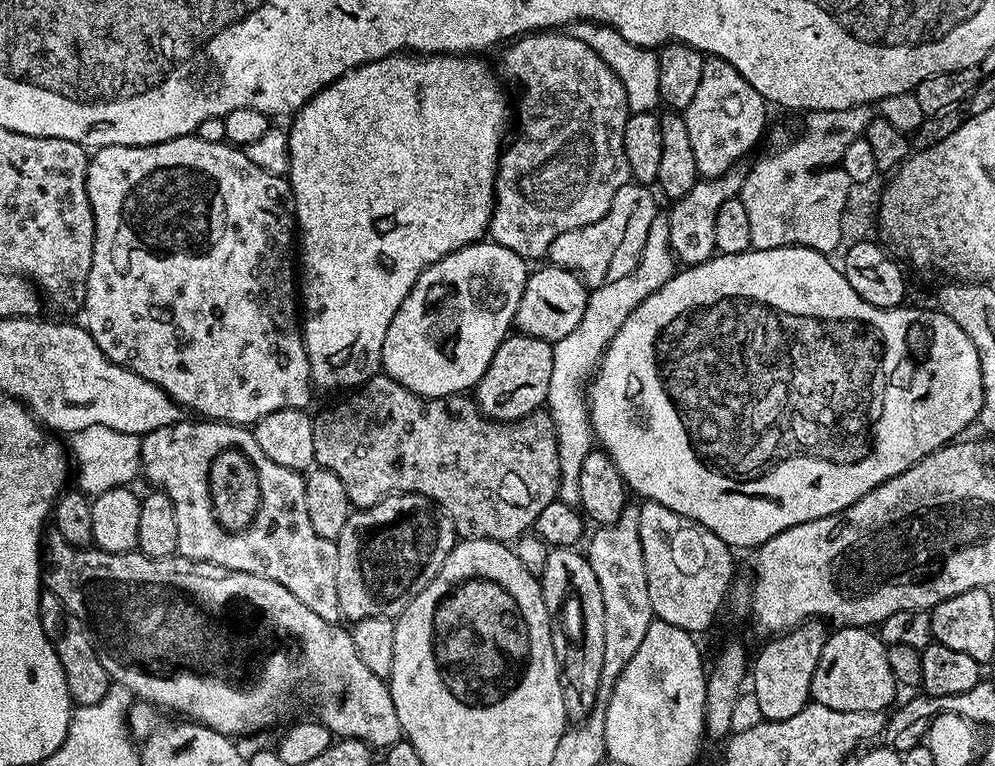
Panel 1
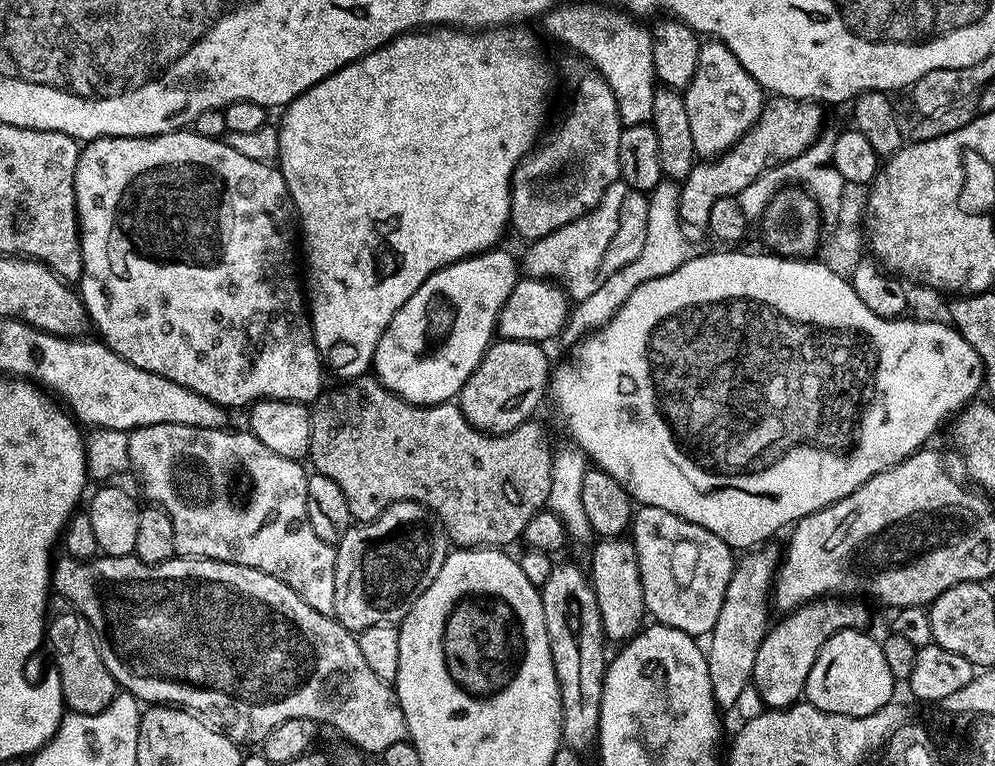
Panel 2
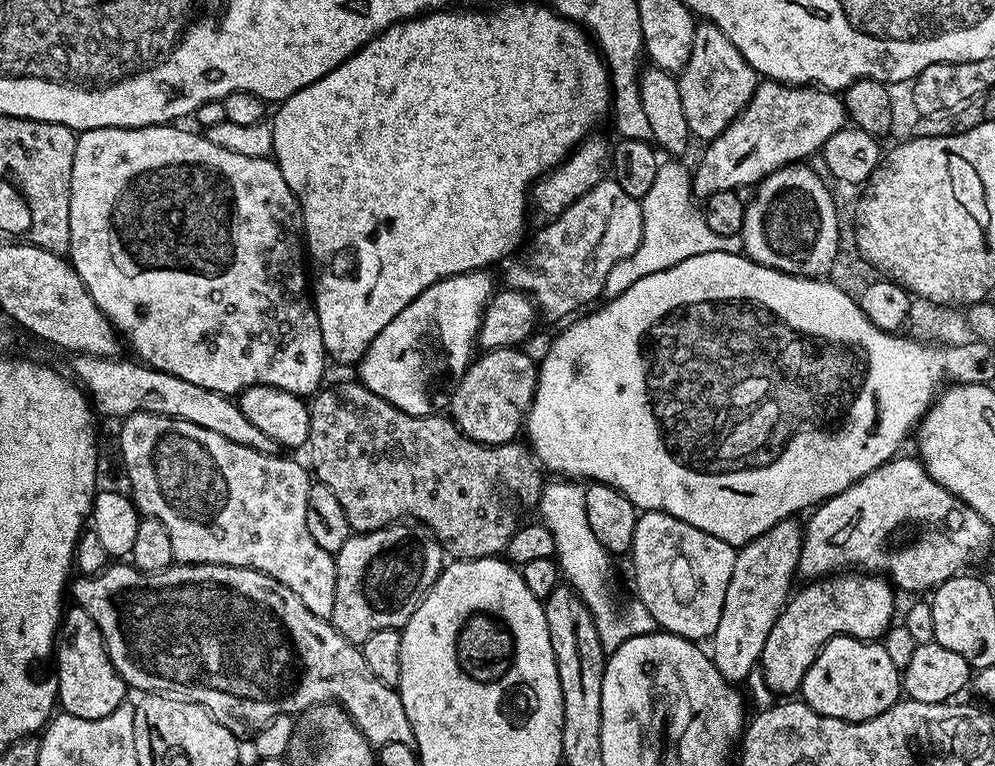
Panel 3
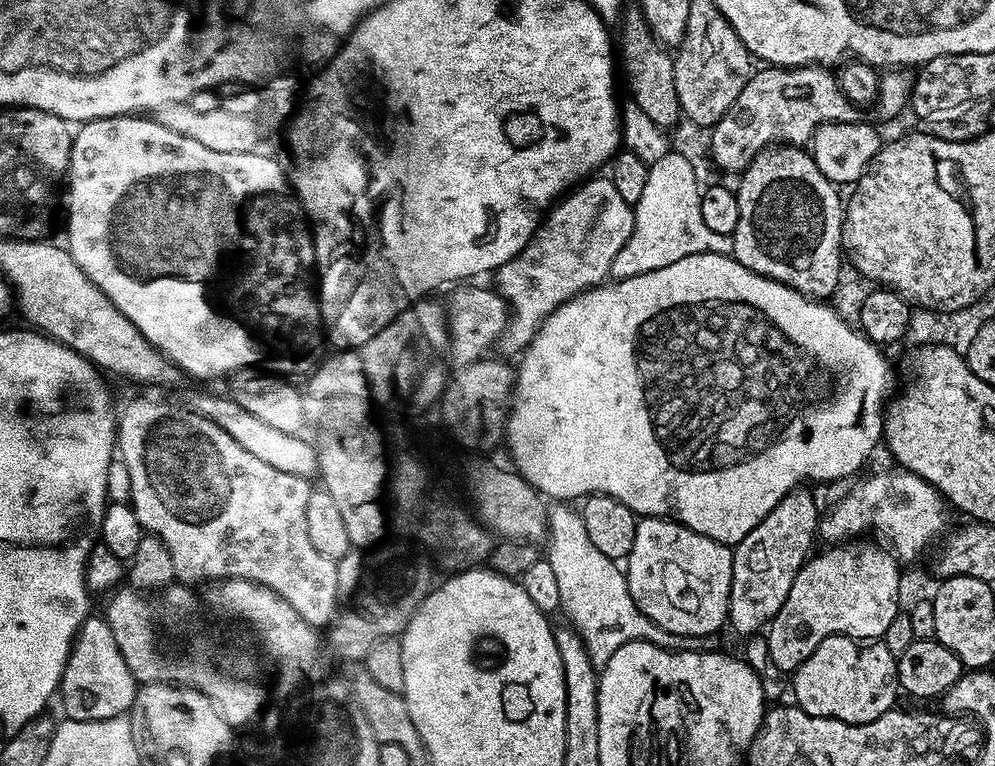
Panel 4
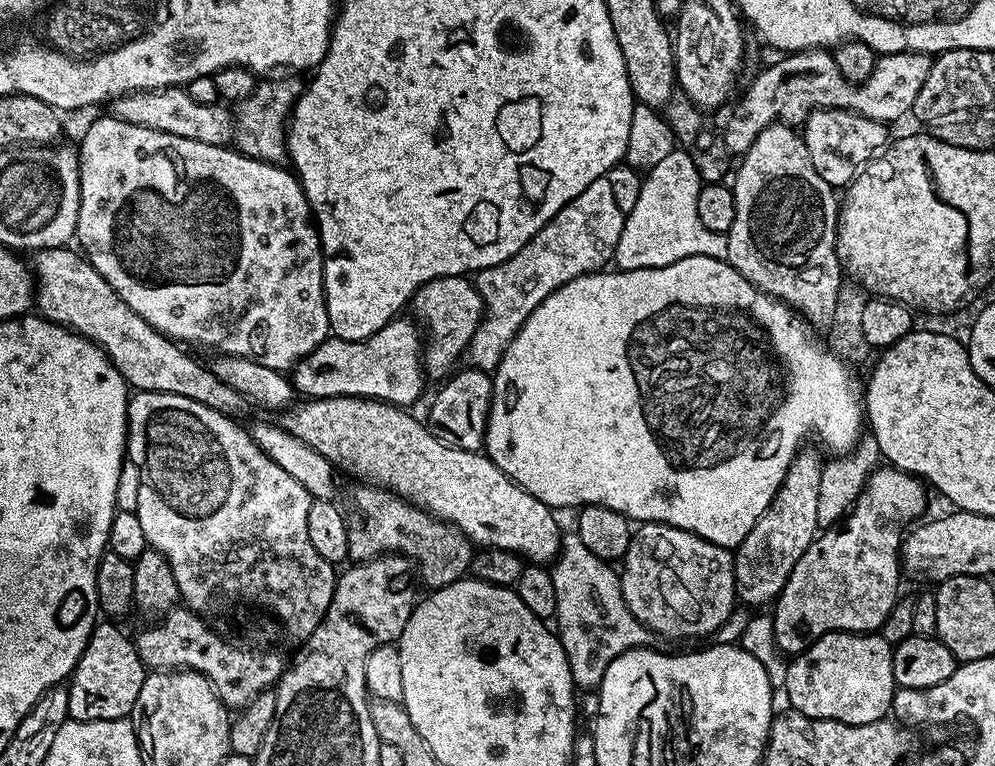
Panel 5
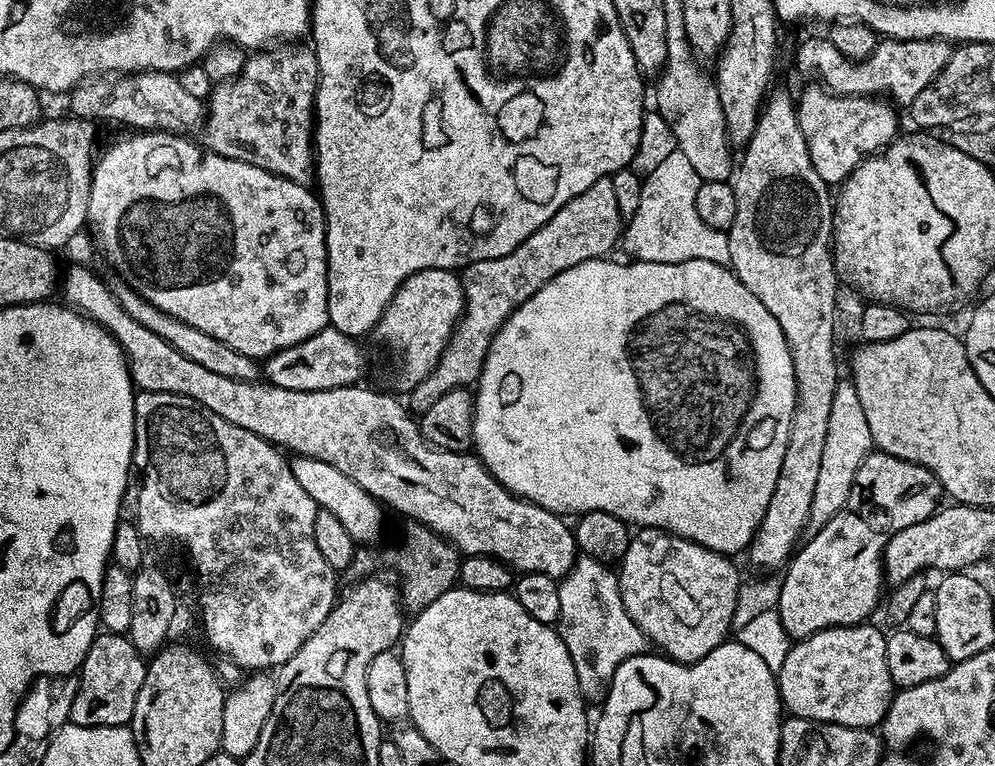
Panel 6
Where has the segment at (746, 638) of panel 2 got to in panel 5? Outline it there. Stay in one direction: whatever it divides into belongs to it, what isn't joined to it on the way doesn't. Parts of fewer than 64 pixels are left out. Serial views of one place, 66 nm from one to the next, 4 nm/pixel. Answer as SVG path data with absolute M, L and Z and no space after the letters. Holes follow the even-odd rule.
M805 447L797 452L770 506L754 522L754 530L734 549L734 567L736 569L736 594L741 605L771 605L790 578L790 570L806 554L806 550L816 539L820 523L818 522L818 490L822 486L822 470L825 461L814 449Z

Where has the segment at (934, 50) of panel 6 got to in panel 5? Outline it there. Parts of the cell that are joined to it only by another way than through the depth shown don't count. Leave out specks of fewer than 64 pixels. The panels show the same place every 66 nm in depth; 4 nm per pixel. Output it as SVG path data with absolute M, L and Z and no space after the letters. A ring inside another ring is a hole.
M823 47L793 52L776 59L780 60L757 74L724 128L724 144L735 154L750 150L754 138L758 138L766 126L777 122L803 125L809 114L818 108L856 112L859 116L879 120L885 126L891 125L891 120L900 120L911 113L914 98L918 98L918 90L922 90L933 62L933 57L926 52L890 52L877 59L870 78L866 78L864 84L852 84L842 70L838 70L835 55Z

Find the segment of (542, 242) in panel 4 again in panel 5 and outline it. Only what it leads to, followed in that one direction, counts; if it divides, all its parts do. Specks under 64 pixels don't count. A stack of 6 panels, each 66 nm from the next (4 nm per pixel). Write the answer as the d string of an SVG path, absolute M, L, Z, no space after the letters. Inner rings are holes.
M606 178L595 180L578 194L578 198L547 220L518 254L498 262L498 266L475 273L474 283L484 303L484 317L468 343L467 363L481 372L495 373L504 351L543 300L574 278L601 271L607 265L604 263L615 257L625 215L618 210L610 182Z

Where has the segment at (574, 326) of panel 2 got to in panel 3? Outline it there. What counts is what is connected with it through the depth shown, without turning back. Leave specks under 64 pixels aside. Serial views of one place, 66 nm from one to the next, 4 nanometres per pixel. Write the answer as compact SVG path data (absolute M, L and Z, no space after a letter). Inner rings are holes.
M668 158L663 161L658 170L658 175L654 177L654 182L650 185L650 190L646 190L644 199L640 201L642 206L642 242L638 242L638 248L630 258L622 258L622 262L614 262L610 274L606 274L606 286L604 296L611 298L621 296L638 278L646 278L650 274L658 274L662 270L670 270L670 266L678 266L678 262L686 262L686 258L694 258L698 254L714 254L715 252L739 252L743 253L744 239L739 236L723 236L714 234L710 226L706 226L701 205L697 197L692 194L692 172L676 158Z

